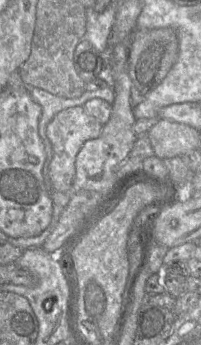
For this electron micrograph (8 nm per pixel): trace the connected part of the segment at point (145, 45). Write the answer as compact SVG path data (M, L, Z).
M172 28L134 31L129 42L128 54L128 73L131 79L130 100L133 108L144 101L148 93L166 77L177 60L178 51L178 36Z

